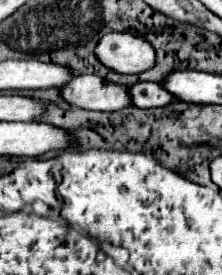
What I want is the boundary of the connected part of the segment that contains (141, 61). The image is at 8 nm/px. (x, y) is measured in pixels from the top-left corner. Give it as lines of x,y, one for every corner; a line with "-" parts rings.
109,32
97,44
97,58
111,70
121,74
139,74
155,66
157,54
153,46
131,32

